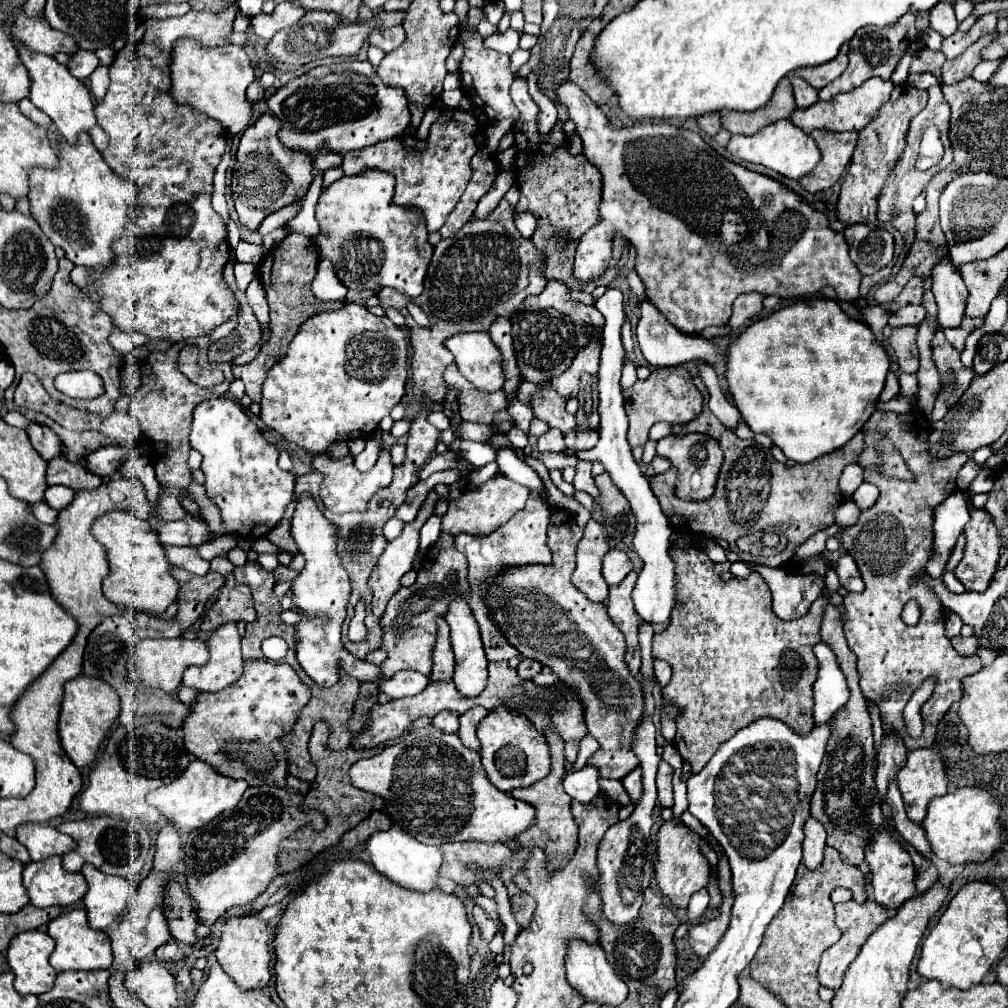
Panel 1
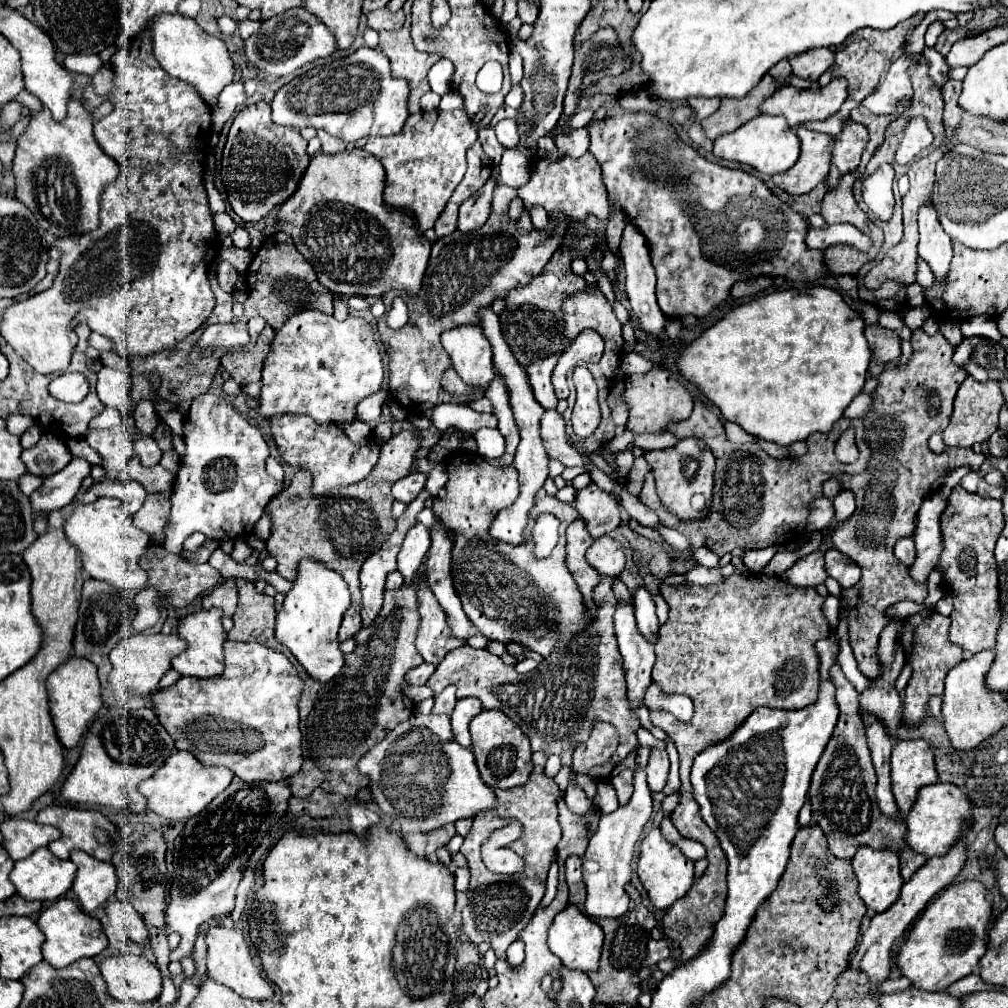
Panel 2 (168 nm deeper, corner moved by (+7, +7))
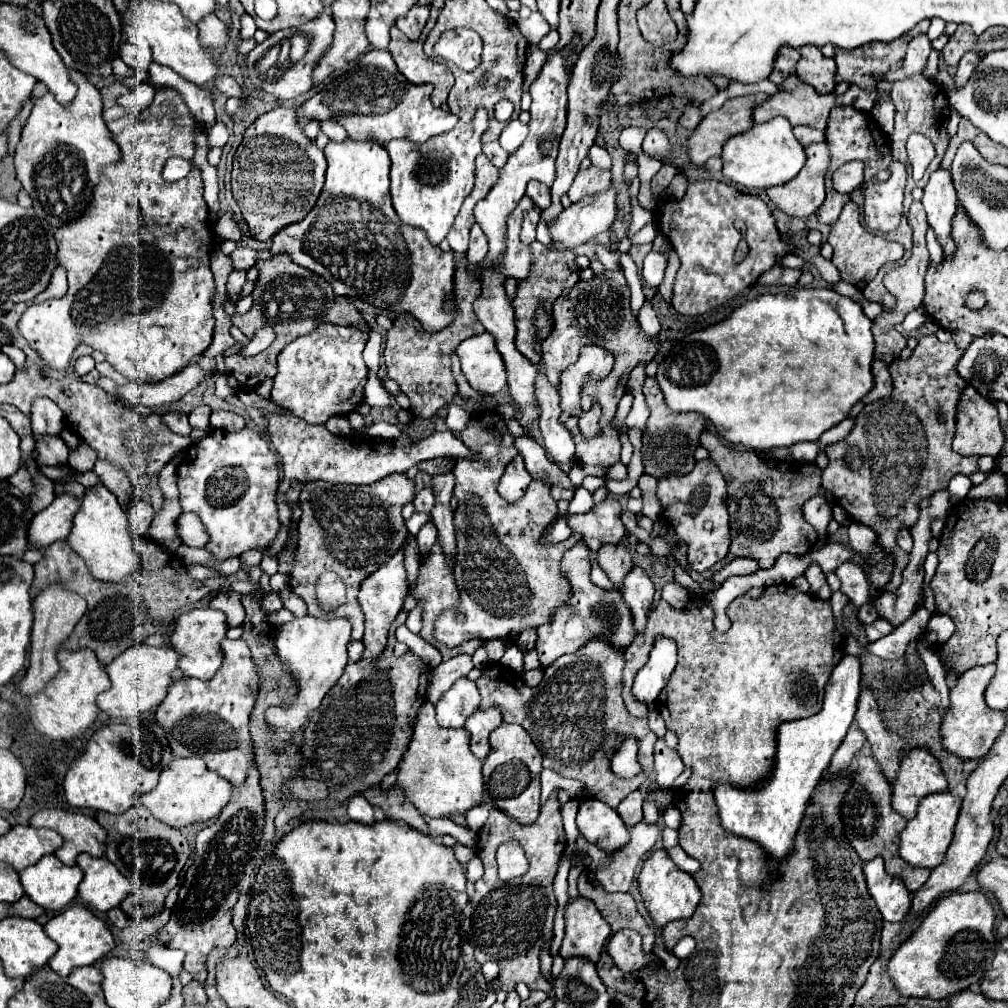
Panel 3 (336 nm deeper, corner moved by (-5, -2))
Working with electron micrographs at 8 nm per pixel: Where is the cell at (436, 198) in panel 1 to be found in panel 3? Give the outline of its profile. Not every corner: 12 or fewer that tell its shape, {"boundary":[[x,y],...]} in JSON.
{"boundary":[[488,128],[424,144],[390,140],[390,194],[402,222],[438,246],[476,180]]}

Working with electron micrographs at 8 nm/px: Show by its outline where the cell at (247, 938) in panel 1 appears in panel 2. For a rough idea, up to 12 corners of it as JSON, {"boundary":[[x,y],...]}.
{"boundary":[[234,927],[206,933],[210,979],[254,1001],[272,999],[252,947]]}

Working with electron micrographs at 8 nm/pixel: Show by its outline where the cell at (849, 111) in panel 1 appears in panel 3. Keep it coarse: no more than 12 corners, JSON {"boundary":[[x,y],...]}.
{"boundary":[[788,76],[756,122],[784,116],[792,126],[824,130],[830,110],[870,112],[874,94],[850,86],[844,94],[816,94]]}

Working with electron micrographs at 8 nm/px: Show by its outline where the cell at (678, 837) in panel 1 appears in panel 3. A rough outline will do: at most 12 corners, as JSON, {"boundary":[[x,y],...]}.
{"boundary":[[664,848],[638,876],[658,926],[688,918],[700,888]]}

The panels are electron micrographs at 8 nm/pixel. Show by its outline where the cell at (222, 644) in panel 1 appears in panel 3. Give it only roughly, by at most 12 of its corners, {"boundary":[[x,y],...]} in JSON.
{"boundary":[[194,608],[176,618],[170,646],[184,676],[212,680],[224,662],[226,616]]}

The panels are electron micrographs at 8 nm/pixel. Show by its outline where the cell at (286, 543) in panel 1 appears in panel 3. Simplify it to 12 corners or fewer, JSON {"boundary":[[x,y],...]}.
{"boundary":[[306,482],[290,588],[320,616],[318,578],[361,641],[358,588],[408,538],[416,482]]}

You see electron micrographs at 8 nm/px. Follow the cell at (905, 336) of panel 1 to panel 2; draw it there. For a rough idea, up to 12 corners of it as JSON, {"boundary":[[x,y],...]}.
{"boundary":[[880,325],[864,335],[872,351],[870,377],[900,357],[900,337]]}

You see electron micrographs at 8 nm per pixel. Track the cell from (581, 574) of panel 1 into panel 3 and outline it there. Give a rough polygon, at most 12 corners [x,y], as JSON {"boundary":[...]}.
{"boundary":[[576,542],[562,558],[572,598],[538,628],[544,668],[598,634],[634,640],[618,590],[590,580],[592,552]]}

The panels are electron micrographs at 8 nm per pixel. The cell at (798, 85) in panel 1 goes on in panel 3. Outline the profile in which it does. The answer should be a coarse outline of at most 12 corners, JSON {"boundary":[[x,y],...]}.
{"boundary":[[782,48],[770,80],[782,84],[800,60],[794,48]]}

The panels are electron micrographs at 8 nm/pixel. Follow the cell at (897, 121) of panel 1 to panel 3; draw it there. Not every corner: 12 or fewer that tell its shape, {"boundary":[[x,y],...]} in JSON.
{"boundary":[[844,206],[828,242],[842,280],[860,288],[904,248],[860,226]]}

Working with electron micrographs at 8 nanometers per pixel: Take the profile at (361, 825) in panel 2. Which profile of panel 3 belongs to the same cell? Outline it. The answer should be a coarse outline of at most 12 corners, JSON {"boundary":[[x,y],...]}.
{"boundary":[[364,796],[348,800],[350,820],[376,822],[374,806]]}

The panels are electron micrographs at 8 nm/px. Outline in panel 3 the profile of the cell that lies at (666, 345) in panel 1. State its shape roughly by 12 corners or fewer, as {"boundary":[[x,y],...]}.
{"boundary":[[648,252],[642,276],[650,288],[664,280],[664,252]]}

